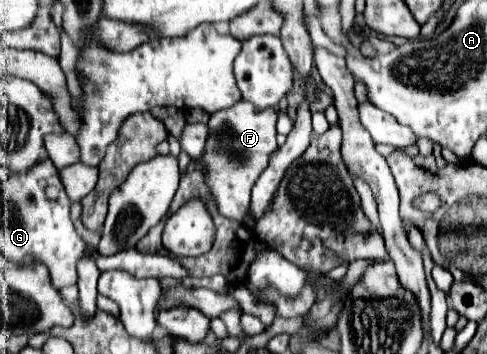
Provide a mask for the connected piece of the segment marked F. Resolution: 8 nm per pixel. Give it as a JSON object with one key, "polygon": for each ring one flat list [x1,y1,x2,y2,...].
{"polygon":[[238,102,232,108,218,110,210,116,210,136,200,158,206,164,206,182,210,184,218,208,226,218,244,222,250,206,250,190,258,176,268,164,270,152,276,148,276,110,264,108,258,110,250,102]]}

